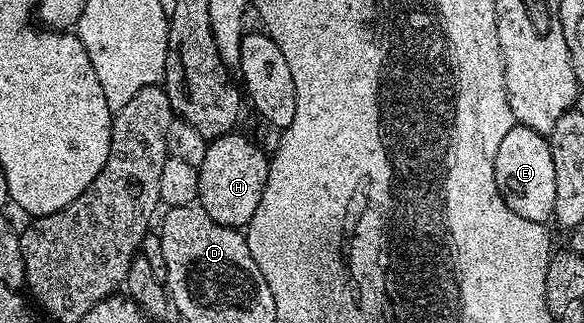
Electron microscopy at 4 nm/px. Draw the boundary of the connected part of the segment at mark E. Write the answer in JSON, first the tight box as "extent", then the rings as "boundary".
{"extent":[495,125,557,224],"boundary":[[[518,125],[511,129],[497,149],[495,180],[505,205],[513,209],[517,217],[525,217],[525,221],[546,224],[552,218],[557,195],[557,180],[553,174],[553,153],[548,136],[542,131]]]}

